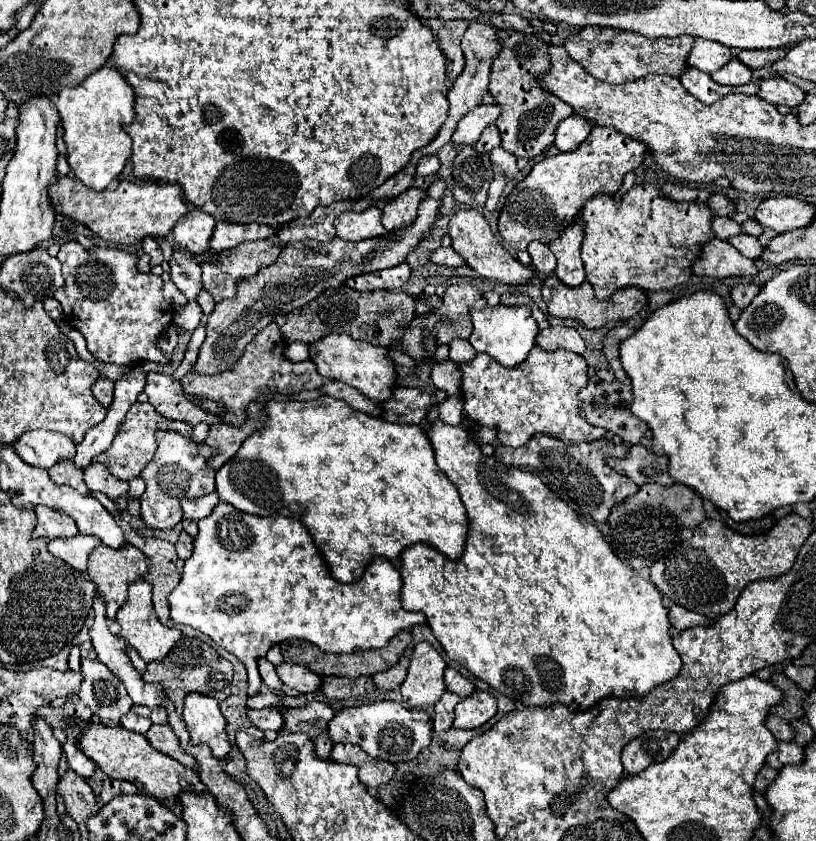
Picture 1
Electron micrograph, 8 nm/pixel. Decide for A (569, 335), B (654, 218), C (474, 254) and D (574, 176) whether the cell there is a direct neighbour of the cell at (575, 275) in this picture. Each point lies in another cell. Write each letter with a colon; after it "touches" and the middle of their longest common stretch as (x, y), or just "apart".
A: apart
B: touches (580, 249)
C: apart
D: touches (562, 232)

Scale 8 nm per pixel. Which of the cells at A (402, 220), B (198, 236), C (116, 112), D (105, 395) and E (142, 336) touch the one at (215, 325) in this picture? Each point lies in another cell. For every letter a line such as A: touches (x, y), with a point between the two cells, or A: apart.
A: touches (415, 217)
B: apart
C: apart
D: apart
E: apart

